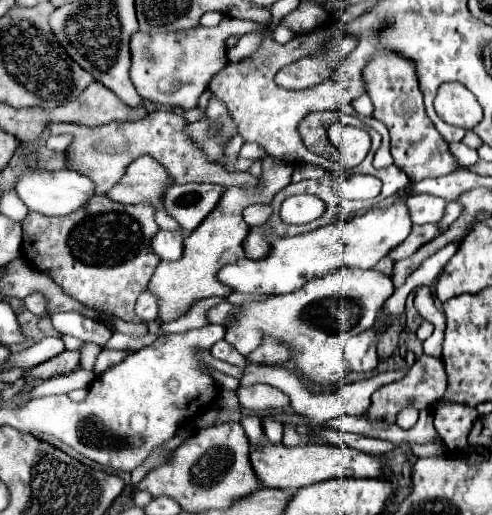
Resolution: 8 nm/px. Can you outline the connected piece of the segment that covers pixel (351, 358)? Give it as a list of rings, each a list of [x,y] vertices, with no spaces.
[[[366,330],[358,336],[352,336],[346,342],[346,358],[350,362],[350,368],[354,372],[362,372],[368,374],[378,366],[378,356],[376,356],[376,332]]]

